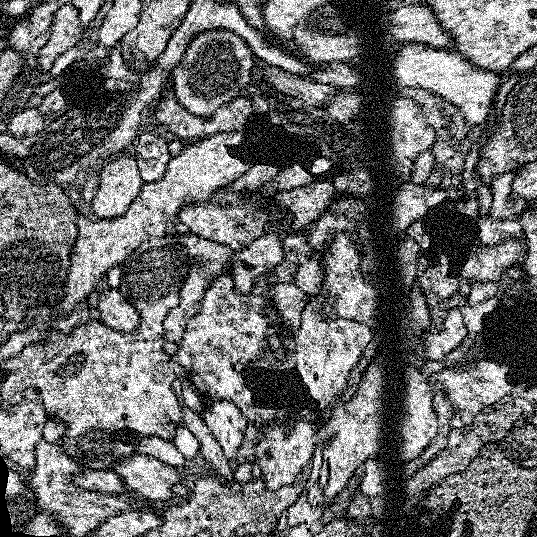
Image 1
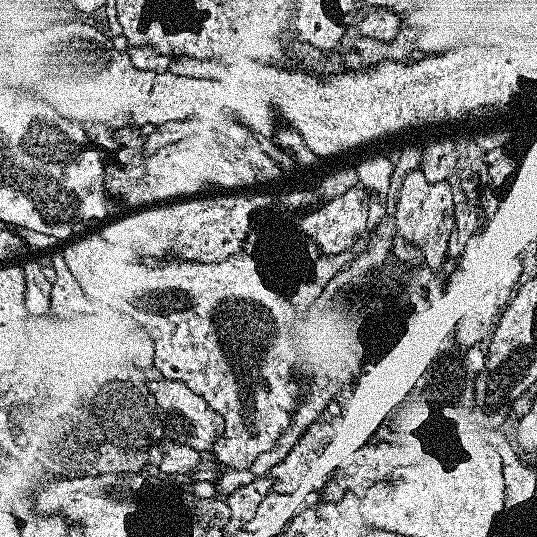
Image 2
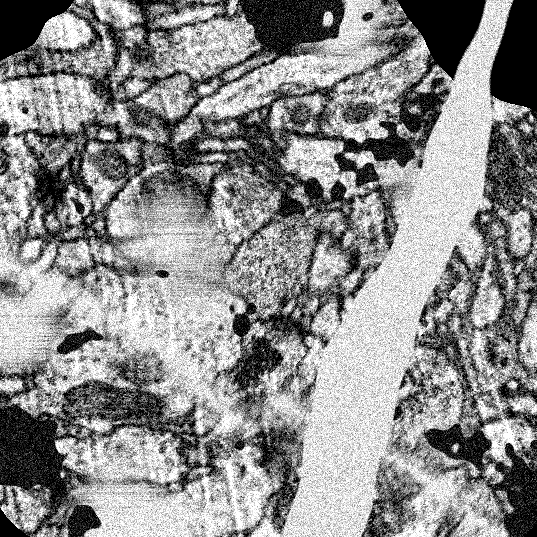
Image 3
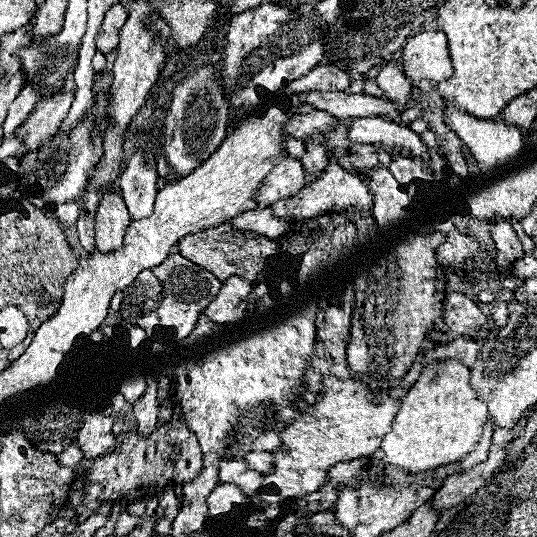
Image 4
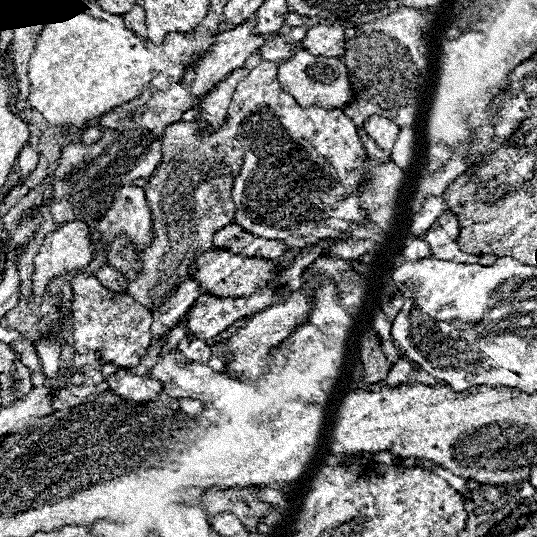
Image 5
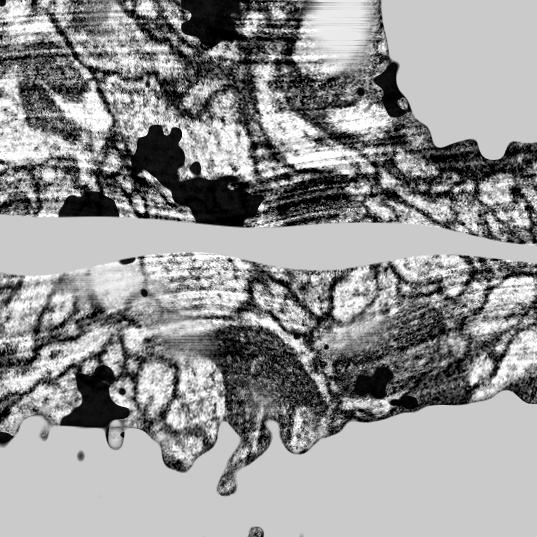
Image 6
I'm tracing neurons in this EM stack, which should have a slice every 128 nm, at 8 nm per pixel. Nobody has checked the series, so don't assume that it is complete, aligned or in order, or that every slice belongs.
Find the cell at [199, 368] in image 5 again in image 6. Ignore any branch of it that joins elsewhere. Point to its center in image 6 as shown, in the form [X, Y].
[305, 146]

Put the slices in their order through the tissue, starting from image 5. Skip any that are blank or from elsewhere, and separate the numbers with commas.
5, 2, 6, 3, 4, 1

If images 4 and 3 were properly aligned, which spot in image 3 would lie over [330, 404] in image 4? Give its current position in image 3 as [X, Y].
[180, 430]

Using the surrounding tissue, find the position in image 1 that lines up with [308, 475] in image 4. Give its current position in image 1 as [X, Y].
[345, 477]

